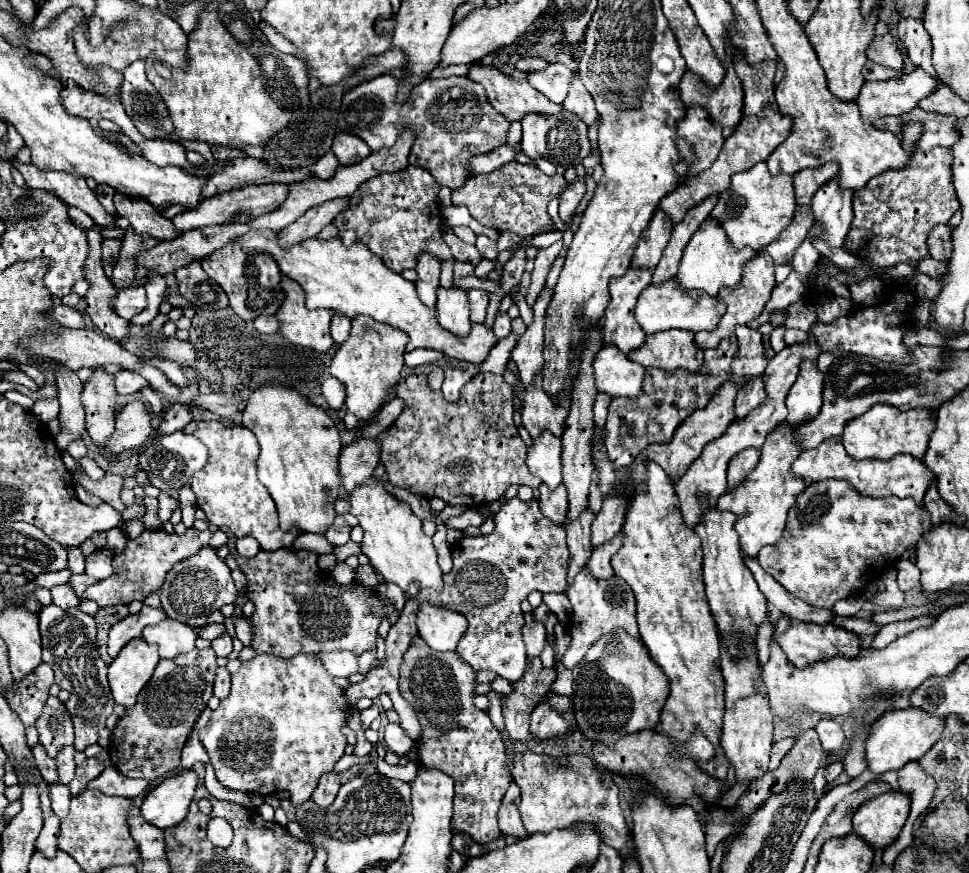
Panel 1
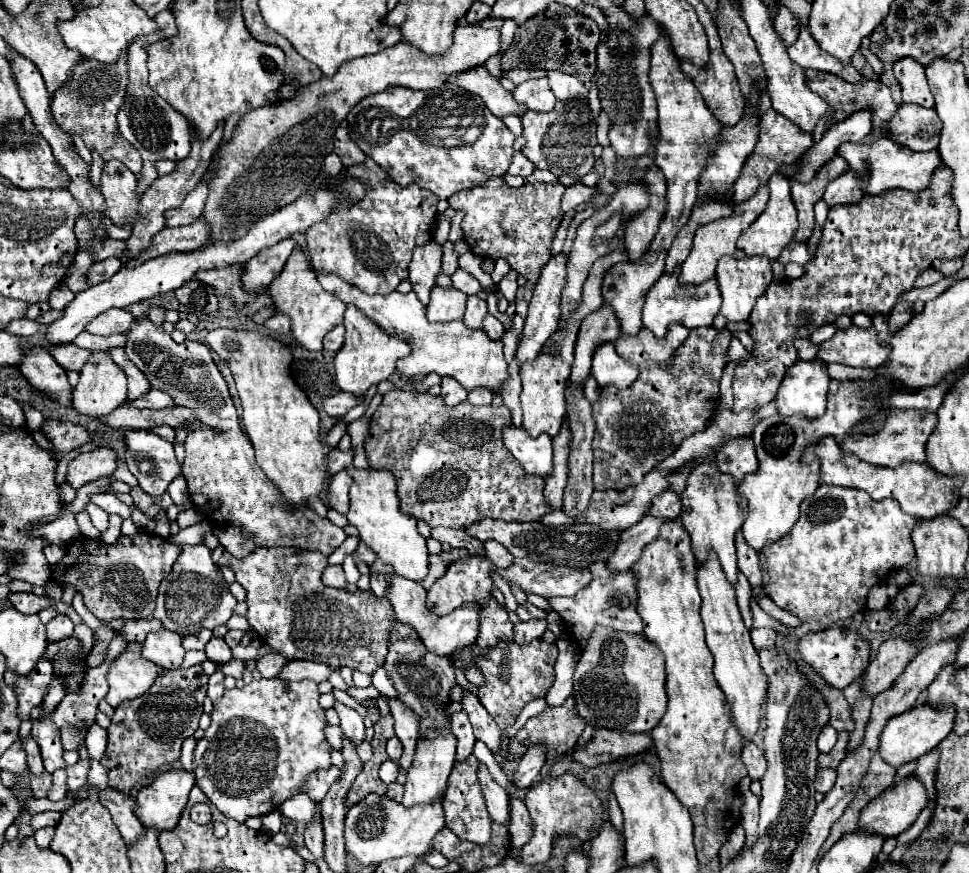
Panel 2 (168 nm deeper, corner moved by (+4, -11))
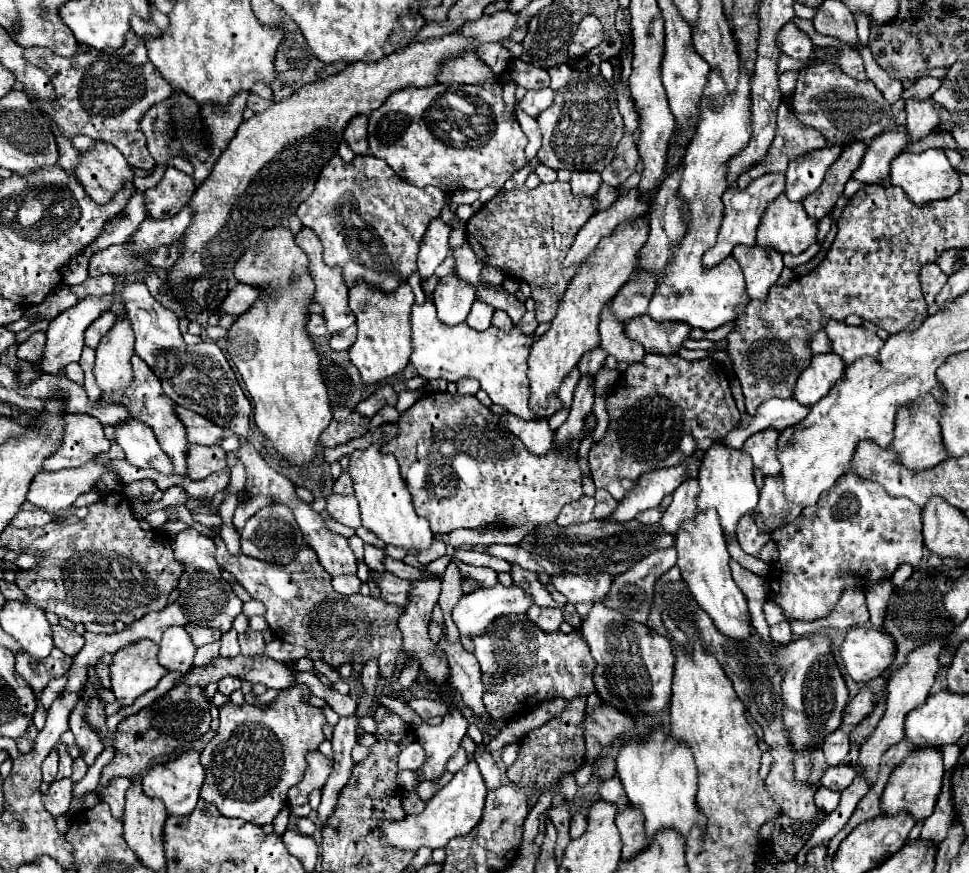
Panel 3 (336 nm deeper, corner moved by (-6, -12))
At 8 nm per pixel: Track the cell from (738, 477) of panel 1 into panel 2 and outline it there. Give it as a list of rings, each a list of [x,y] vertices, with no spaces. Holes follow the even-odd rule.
[[[731,439],[723,445],[723,449],[715,457],[719,469],[723,473],[729,473],[735,477],[735,483],[741,483],[741,479],[753,471],[757,471],[759,461],[755,457],[753,439]]]

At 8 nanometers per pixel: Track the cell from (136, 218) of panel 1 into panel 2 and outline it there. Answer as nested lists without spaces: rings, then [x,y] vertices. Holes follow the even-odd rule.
[[[107,161],[101,171],[101,193],[105,197],[105,215],[113,223],[135,223],[139,203],[139,195],[135,191],[135,175],[121,161]]]

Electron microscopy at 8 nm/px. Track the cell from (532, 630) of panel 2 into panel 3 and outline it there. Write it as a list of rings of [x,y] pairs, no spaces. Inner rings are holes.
[[[531,606],[527,610],[527,618],[539,626],[543,632],[555,632],[559,630],[559,624],[563,622],[563,612],[559,608],[539,608]]]

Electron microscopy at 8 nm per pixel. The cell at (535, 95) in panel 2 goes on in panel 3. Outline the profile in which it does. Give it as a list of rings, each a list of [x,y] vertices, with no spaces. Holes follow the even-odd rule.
[[[553,88],[527,90],[527,94],[523,96],[523,100],[519,104],[529,116],[539,116],[539,112],[543,112],[545,108],[551,106],[553,98],[555,98],[555,90]]]

